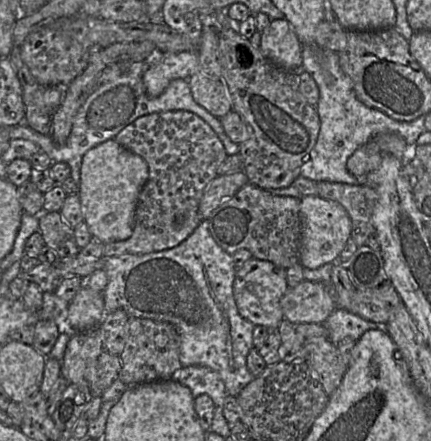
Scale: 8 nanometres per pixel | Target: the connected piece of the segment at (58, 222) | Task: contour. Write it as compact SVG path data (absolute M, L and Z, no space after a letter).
M60 211L43 212L39 215L39 233L45 246L51 248L59 260L78 254L79 248L75 242L74 230L63 219Z

